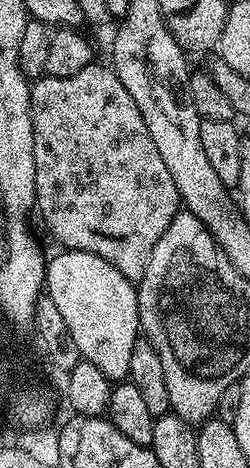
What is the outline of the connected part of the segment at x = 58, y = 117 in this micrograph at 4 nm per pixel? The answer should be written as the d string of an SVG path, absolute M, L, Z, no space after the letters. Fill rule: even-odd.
M90 65L81 69L79 73L73 73L69 77L57 77L47 75L40 77L31 83L31 116L33 117L33 161L37 165L37 181L35 182L35 207L37 211L43 214L43 221L51 230L51 235L57 242L63 243L64 248L73 251L84 251L85 253L93 253L97 257L101 257L105 261L109 261L113 265L113 269L117 269L121 274L133 284L138 284L139 278L145 273L145 265L149 261L149 257L153 253L153 245L157 245L157 241L161 241L161 233L165 233L165 229L169 229L169 221L173 221L173 217L178 215L181 210L181 200L179 198L179 190L173 181L173 177L169 177L169 169L165 169L165 161L161 161L161 153L157 153L157 145L153 145L153 137L149 137L149 129L145 129L145 121L143 114L137 109L137 105L133 101L133 97L129 97L129 89L125 89L125 85L121 85L121 81L115 76L114 70L110 66L96 67Z

